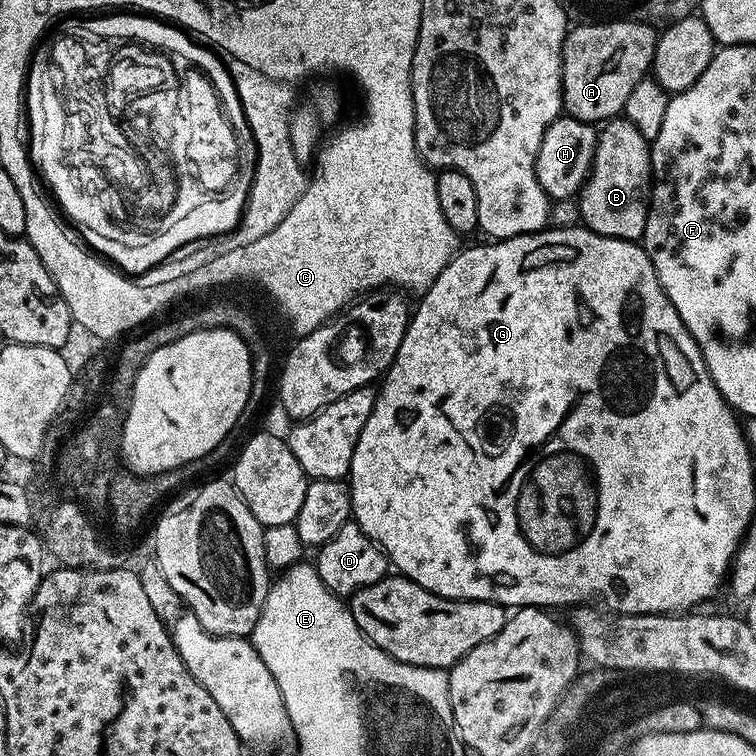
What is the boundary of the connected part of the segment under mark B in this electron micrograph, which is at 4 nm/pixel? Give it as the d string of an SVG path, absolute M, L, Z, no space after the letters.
M613 118L599 129L596 137L596 149L592 159L592 170L584 183L578 197L580 202L580 219L583 227L589 228L610 238L619 240L643 241L648 217L648 202L652 195L652 150L650 142L642 134L638 134L638 126L634 126L623 118Z

